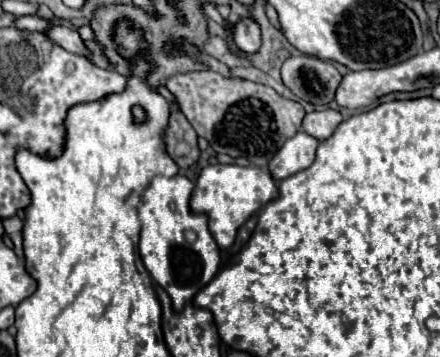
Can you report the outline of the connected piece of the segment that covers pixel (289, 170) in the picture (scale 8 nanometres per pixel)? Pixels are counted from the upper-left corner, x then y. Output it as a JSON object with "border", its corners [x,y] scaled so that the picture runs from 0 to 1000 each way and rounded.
{"border":[[[675,370],[666,387],[657,387],[643,415],[611,448],[611,487],[625,510],[639,510],[643,499],[657,499],[693,471],[702,471],[716,448],[716,420],[725,409],[725,392]]]}

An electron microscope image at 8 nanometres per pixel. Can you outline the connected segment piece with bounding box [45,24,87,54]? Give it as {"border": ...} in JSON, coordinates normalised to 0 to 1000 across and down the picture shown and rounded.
{"border":[[[116,67],[116,78],[102,90],[102,101],[116,106],[130,129],[148,134],[152,146],[198,151],[198,134],[193,134],[184,101],[166,78],[152,78],[152,73],[139,73],[139,67]]]}

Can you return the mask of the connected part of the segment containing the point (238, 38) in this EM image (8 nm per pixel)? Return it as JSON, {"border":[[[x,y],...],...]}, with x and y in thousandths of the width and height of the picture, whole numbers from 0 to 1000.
{"border":[[[548,56],[534,84],[534,123],[557,151],[584,151],[593,129],[593,90],[575,56]]]}

